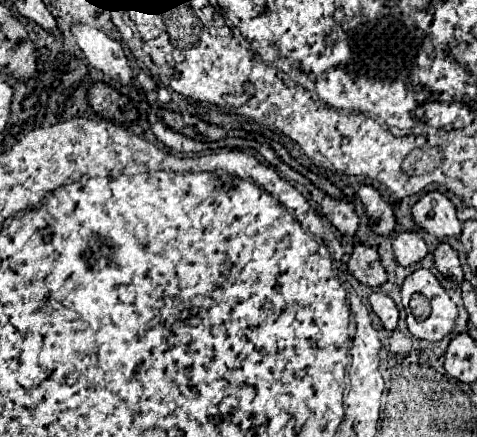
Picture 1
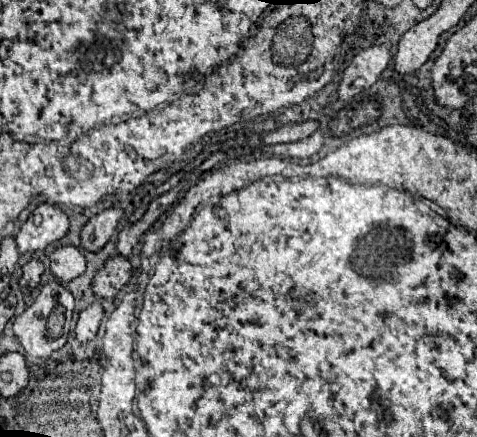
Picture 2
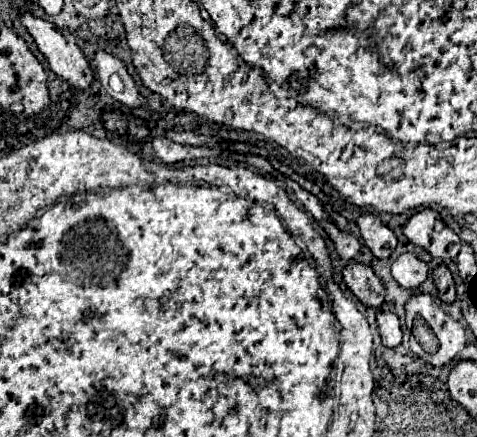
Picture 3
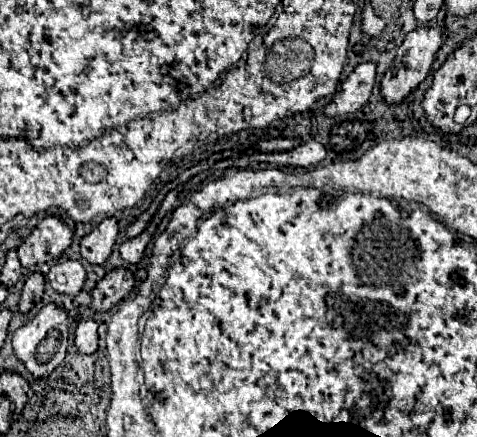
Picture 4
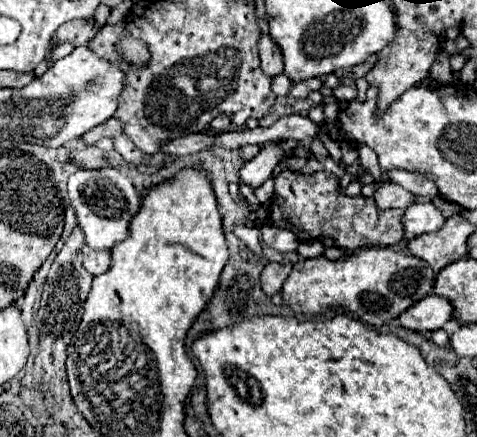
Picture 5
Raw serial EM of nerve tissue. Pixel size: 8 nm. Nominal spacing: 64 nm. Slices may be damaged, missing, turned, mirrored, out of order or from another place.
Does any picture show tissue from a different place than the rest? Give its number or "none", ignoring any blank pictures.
5

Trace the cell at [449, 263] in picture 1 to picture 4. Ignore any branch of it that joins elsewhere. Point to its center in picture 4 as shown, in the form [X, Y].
[33, 292]

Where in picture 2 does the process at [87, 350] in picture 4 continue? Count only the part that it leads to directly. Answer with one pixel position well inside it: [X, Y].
[87, 324]

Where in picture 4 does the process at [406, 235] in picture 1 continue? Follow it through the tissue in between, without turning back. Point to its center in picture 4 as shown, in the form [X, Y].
[68, 278]

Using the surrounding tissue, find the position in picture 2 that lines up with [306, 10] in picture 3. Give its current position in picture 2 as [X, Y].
[170, 10]

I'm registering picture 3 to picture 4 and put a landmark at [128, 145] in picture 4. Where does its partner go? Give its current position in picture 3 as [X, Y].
[348, 145]

